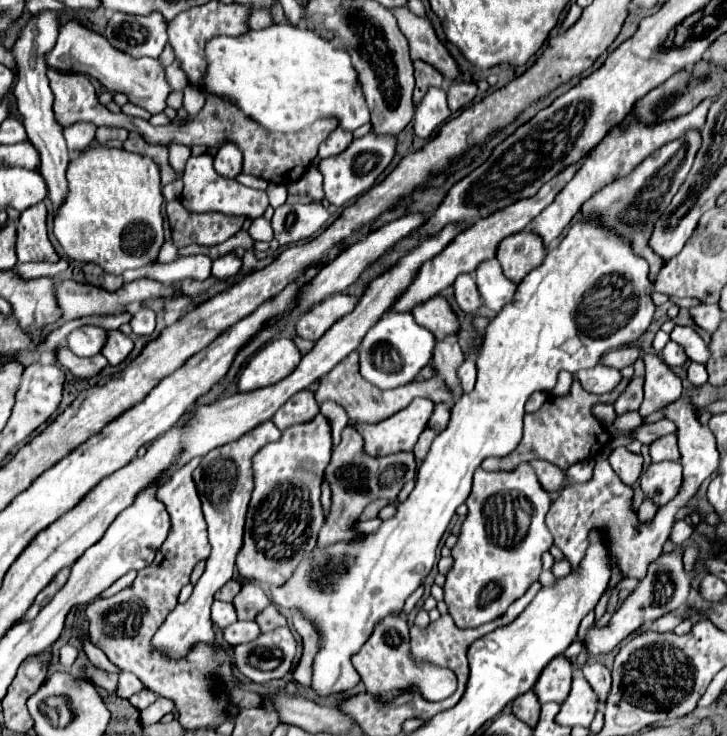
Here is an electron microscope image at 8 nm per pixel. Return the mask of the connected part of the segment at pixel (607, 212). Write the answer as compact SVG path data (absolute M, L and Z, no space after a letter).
M689 130L689 134L661 146L649 158L645 158L641 164L637 164L635 170L629 172L625 178L611 182L609 186L605 186L601 192L597 192L591 200L587 200L583 204L583 210L581 210L583 216L601 216L601 222L605 226L611 226L613 230L617 230L617 234L621 234L633 242L633 250L649 262L649 266L651 266L649 278L653 278L653 282L655 282L659 270L663 268L661 266L663 260L657 258L657 254L647 246L647 240L651 234L649 232L651 224L645 226L645 222L655 222L661 214L655 210L665 208L671 202L671 198L677 194L681 182L685 182L685 176L691 170L691 164L693 164L699 148L701 148L699 130Z

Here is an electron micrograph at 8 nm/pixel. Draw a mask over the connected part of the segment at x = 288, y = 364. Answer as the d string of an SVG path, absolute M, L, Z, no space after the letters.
M275 338L243 364L237 378L237 390L249 392L271 386L289 376L297 368L299 360L301 354L295 348L293 340Z

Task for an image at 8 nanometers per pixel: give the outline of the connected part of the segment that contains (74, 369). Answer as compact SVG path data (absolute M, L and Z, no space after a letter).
M61 346L55 354L55 360L59 366L63 366L65 370L69 370L75 378L81 378L81 380L89 380L89 378L95 378L105 366L107 366L107 360L103 354L97 354L93 358L79 358L75 356L67 346Z

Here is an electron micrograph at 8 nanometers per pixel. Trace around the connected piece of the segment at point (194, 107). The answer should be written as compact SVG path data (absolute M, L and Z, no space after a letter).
M187 86L183 108L189 112L189 120L193 120L197 116L197 112L203 108L203 104L205 104L205 94L201 94L195 86Z

